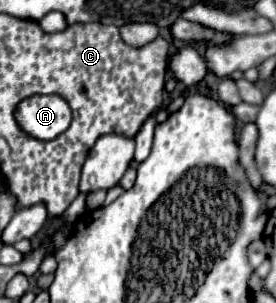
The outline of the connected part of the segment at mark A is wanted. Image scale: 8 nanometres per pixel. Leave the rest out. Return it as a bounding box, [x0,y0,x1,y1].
[16,94,72,140]

